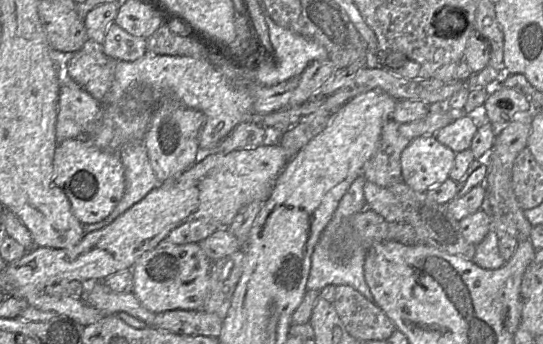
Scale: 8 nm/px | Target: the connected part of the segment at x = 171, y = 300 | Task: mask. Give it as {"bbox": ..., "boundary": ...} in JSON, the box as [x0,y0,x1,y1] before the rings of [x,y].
{"bbox":[132,239,211,314],"boundary":[[[164,239],[132,267],[132,293],[155,314],[170,310],[201,311],[209,294],[211,261],[197,243],[176,245]]]}

